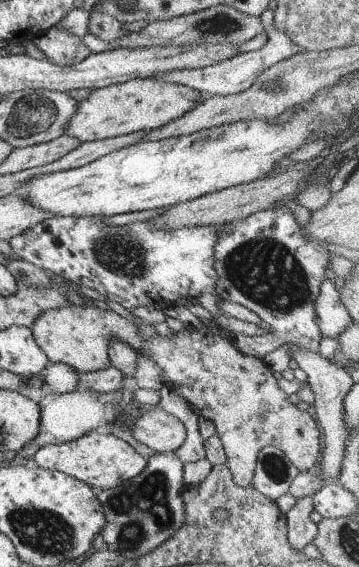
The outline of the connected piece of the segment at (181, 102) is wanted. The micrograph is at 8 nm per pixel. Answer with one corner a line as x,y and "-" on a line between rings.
131,79
124,83
92,90
69,121
66,132
82,143
131,135
137,131
151,131
162,127
205,101
197,89
165,82
163,79

